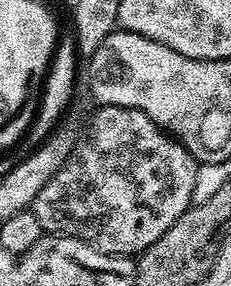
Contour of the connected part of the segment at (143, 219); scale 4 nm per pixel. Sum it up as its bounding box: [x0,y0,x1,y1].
[32,104,199,258]

